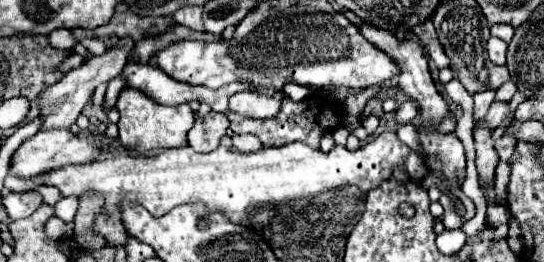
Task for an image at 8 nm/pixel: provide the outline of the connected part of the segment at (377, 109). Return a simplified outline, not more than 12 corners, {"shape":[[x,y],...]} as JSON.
{"shape":[[373,97],[363,113],[361,121],[369,115],[383,117],[383,101]]}

